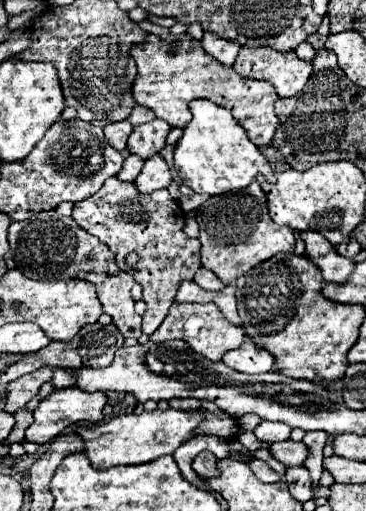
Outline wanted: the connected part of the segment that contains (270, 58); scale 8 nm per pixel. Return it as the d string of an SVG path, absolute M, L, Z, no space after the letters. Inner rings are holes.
M242 48L234 62L240 76L268 80L276 86L280 98L296 96L312 74L312 64L300 60L294 52L278 52L272 48Z

